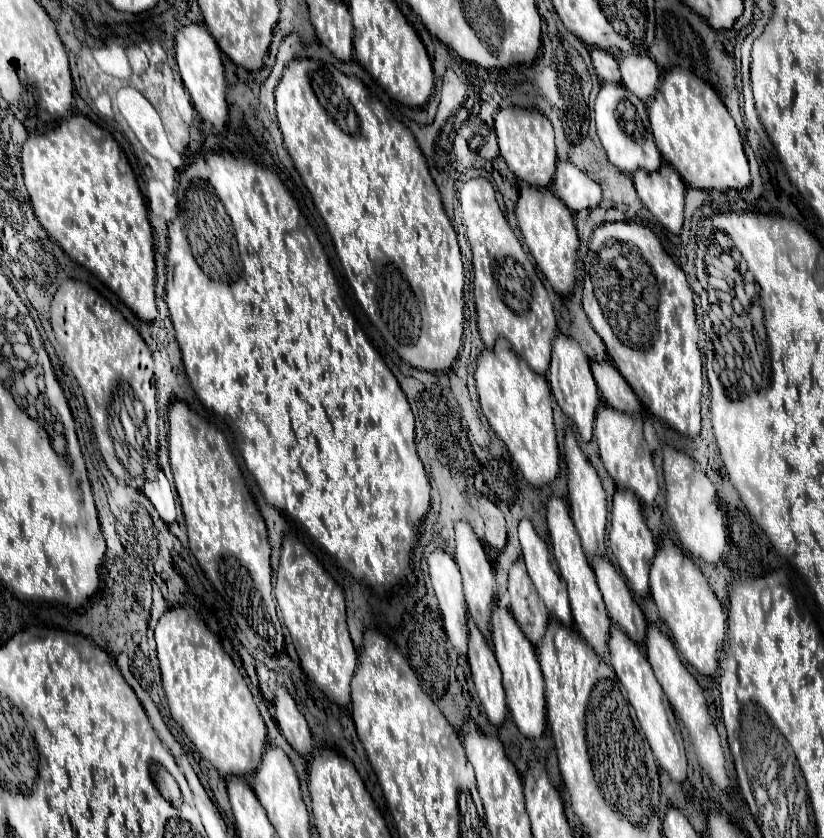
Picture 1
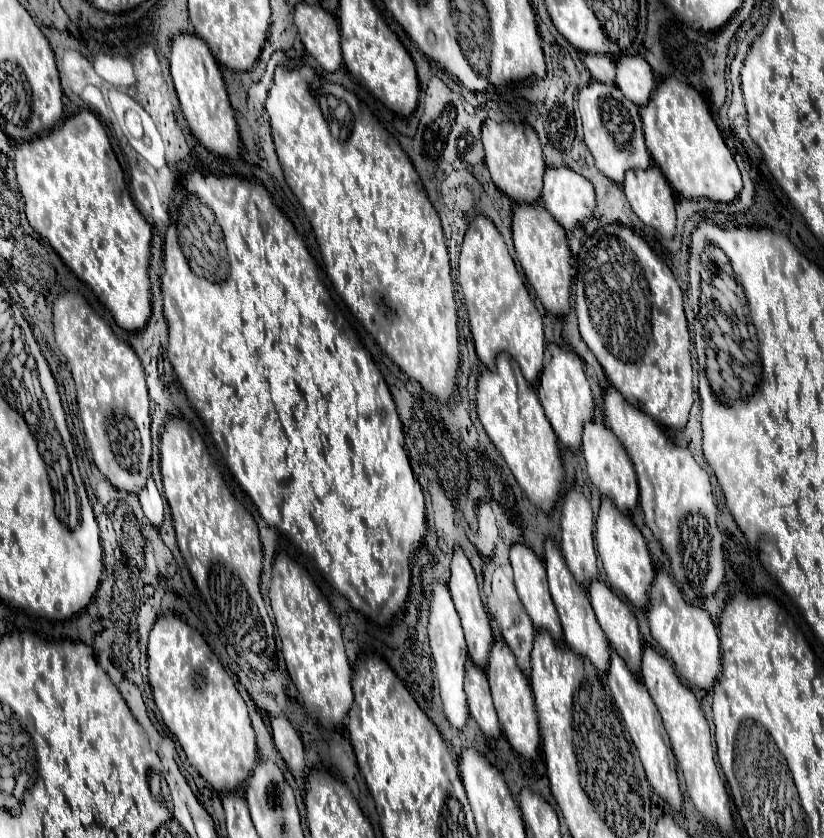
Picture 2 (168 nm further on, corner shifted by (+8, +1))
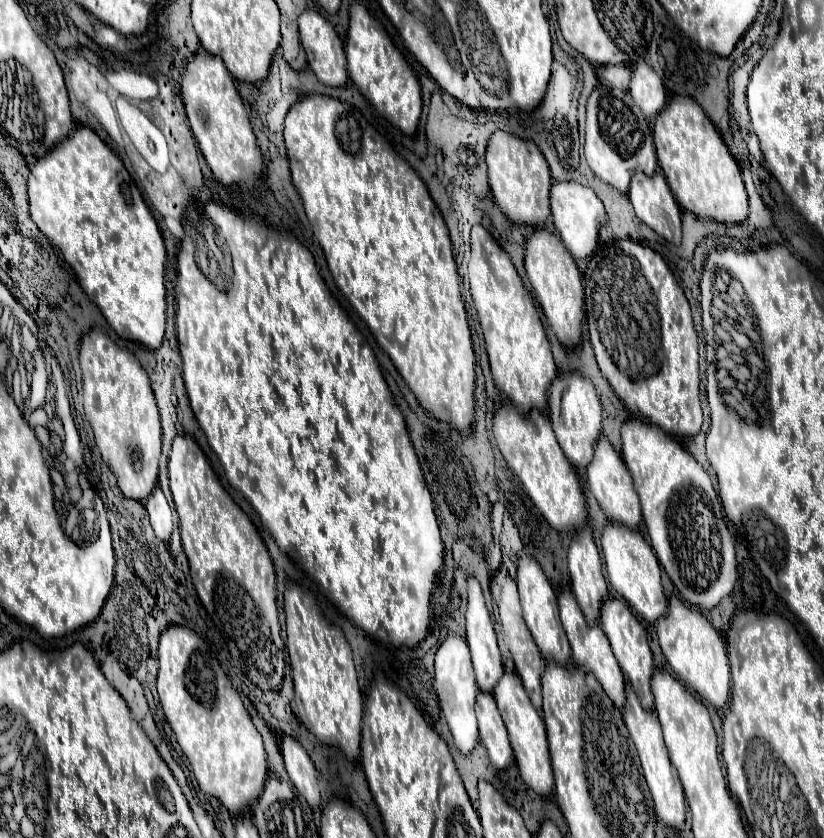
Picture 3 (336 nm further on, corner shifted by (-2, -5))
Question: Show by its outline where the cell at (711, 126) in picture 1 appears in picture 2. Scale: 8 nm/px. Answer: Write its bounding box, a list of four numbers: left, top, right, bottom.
[640,79,742,203]

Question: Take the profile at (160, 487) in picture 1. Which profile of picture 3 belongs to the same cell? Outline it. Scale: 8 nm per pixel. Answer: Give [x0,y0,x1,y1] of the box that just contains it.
[146,487,174,541]

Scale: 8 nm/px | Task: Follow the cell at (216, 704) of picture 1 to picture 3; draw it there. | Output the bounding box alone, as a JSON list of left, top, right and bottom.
[158,625,268,813]

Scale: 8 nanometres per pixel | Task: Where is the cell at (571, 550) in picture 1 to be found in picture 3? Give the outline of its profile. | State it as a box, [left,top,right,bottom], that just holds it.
[558,585,624,709]

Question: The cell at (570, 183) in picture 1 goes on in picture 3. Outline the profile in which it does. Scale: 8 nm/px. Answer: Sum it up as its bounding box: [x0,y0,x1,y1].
[550,181,606,259]

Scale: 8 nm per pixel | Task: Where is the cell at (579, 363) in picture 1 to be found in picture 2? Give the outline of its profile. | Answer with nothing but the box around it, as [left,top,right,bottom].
[536,343,594,451]

